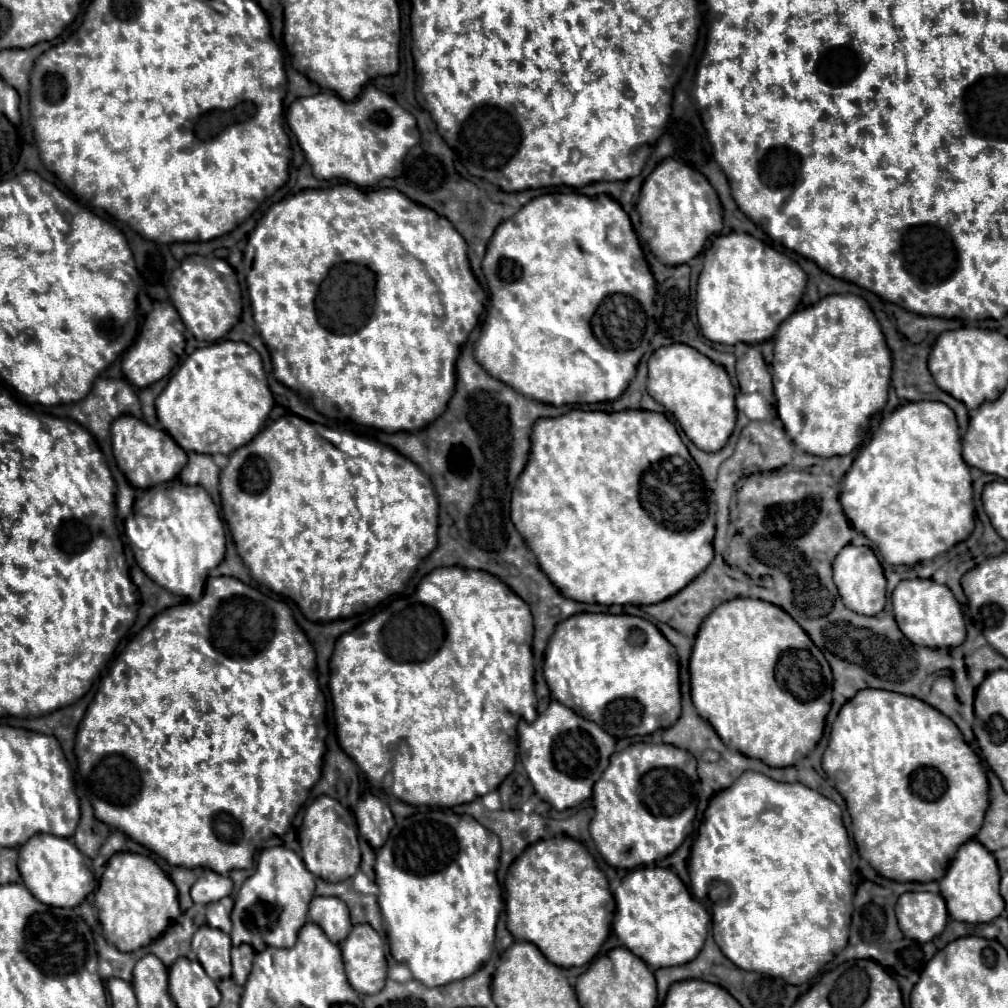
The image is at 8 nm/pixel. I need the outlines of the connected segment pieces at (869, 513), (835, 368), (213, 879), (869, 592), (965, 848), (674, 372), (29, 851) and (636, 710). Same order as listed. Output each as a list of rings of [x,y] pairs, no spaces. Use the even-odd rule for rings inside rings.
[[[938,401],[904,403],[880,421],[870,443],[858,453],[844,477],[840,503],[852,527],[878,545],[890,565],[916,565],[950,551],[974,529],[970,469],[960,455],[960,433],[952,409]]]
[[[854,293],[828,295],[816,305],[792,313],[774,337],[774,361],[772,361],[772,383],[776,395],[778,417],[784,423],[788,437],[802,451],[818,457],[848,455],[854,451],[868,425],[870,417],[878,413],[888,401],[892,371],[892,355],[886,345],[886,337],[876,321],[866,299]]]
[[[206,869],[198,881],[192,885],[192,901],[198,905],[206,905],[210,901],[218,901],[232,893],[232,881],[220,873]]]
[[[846,545],[832,563],[834,569],[834,583],[838,587],[838,593],[842,597],[842,603],[860,613],[860,615],[878,615],[886,605],[886,579],[880,567],[880,561],[876,559],[874,551],[870,547],[856,547]]]
[[[970,839],[956,851],[946,875],[940,879],[940,895],[944,897],[952,919],[966,923],[988,923],[1004,911],[1004,901],[998,885],[1000,871],[994,855],[980,841]]]
[[[672,343],[652,353],[648,359],[648,393],[676,417],[682,431],[698,449],[722,449],[734,431],[734,387],[726,369],[690,345]]]
[[[38,833],[22,845],[18,857],[18,871],[30,893],[34,893],[38,901],[50,907],[76,907],[96,887],[88,857],[84,857],[70,839],[48,833]]]
[[[578,613],[558,623],[550,637],[544,677],[552,697],[594,721],[612,737],[650,735],[680,717],[678,655],[658,627],[642,617]]]

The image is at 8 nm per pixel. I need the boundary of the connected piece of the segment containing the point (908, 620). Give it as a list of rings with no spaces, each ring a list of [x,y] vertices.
[[[932,579],[900,581],[892,593],[892,605],[900,631],[914,645],[940,649],[940,647],[956,647],[966,639],[966,627],[960,603],[954,599],[952,591],[946,585],[938,585]]]

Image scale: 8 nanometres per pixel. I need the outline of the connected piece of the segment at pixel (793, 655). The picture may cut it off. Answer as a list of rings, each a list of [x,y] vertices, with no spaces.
[[[738,597],[732,601],[720,603],[700,625],[700,631],[696,635],[696,643],[692,649],[692,657],[690,657],[690,688],[692,703],[698,711],[698,715],[714,727],[714,731],[718,733],[718,737],[724,741],[724,745],[728,749],[740,751],[754,759],[762,759],[770,767],[788,767],[788,765],[794,765],[798,759],[806,757],[816,747],[816,743],[820,741],[820,737],[824,733],[824,719],[826,719],[826,715],[830,711],[830,703],[832,703],[832,697],[830,697],[832,671],[830,671],[828,661],[824,659],[822,651],[810,641],[810,637],[804,633],[804,629],[784,609],[780,609],[778,605],[772,605],[768,601],[762,601],[762,599]]]

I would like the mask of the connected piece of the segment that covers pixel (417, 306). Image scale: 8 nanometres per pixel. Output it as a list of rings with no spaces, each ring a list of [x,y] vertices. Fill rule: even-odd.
[[[340,183],[340,185],[330,187],[330,189],[304,189],[296,195],[275,203],[257,223],[254,231],[249,234],[246,243],[248,247],[255,249],[252,269],[246,277],[248,293],[250,293],[250,301],[252,301],[253,318],[260,335],[262,335],[262,341],[266,343],[266,347],[272,355],[272,371],[280,383],[284,383],[286,387],[290,387],[296,393],[322,395],[322,399],[326,403],[336,405],[344,415],[348,415],[356,423],[376,427],[376,429],[382,429],[386,433],[396,433],[396,431],[414,433],[444,413],[444,409],[454,393],[454,383],[456,383],[454,367],[446,369],[446,365],[456,363],[456,357],[460,353],[460,345],[468,339],[466,333],[470,333],[474,329],[478,315],[484,309],[482,303],[486,299],[486,293],[482,291],[476,277],[472,275],[468,255],[466,255],[468,245],[466,245],[464,237],[452,227],[452,223],[446,217],[440,217],[438,213],[434,213],[432,209],[426,209],[424,205],[418,205],[396,189],[362,191],[354,185]],[[444,319],[460,325],[460,327],[452,327],[452,331],[458,331],[458,333],[452,333],[450,327],[446,327],[446,323],[442,327],[440,321],[444,321]]]

